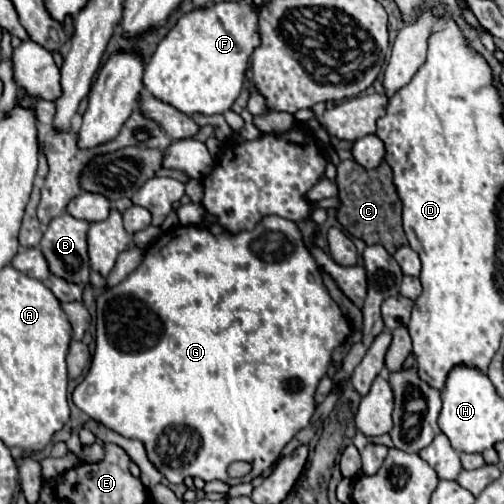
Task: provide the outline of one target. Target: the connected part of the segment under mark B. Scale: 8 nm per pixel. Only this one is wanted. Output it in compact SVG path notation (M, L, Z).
M63 213L63 215L55 217L47 225L47 229L43 233L41 247L43 247L43 255L45 255L53 275L63 277L63 279L67 279L71 283L85 283L85 285L89 285L91 267L89 267L89 257L87 257L87 229L89 229L87 221L75 219L69 213Z

